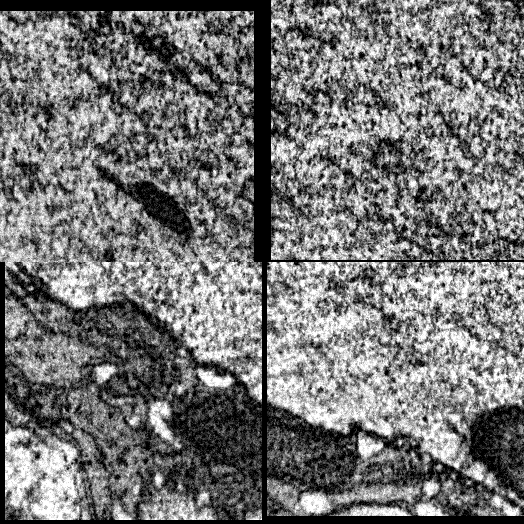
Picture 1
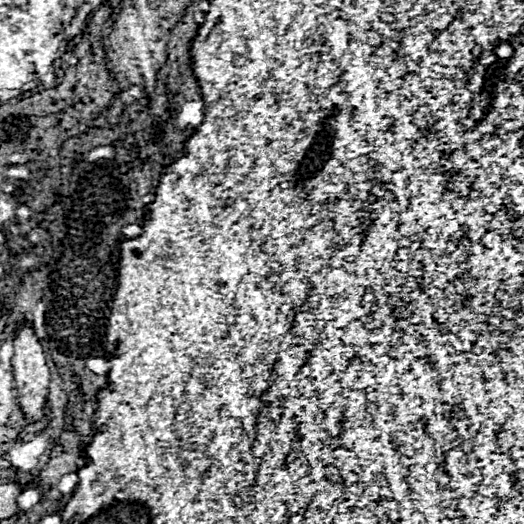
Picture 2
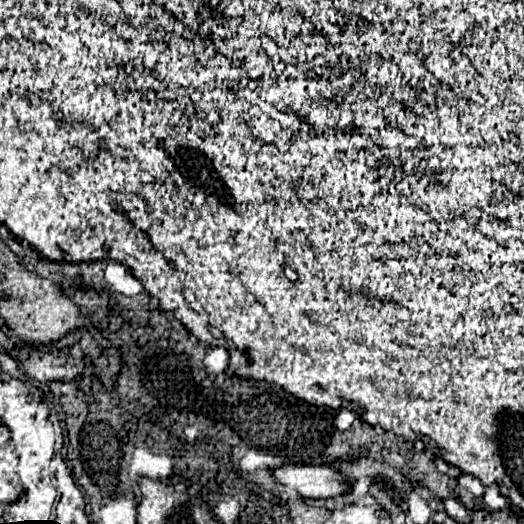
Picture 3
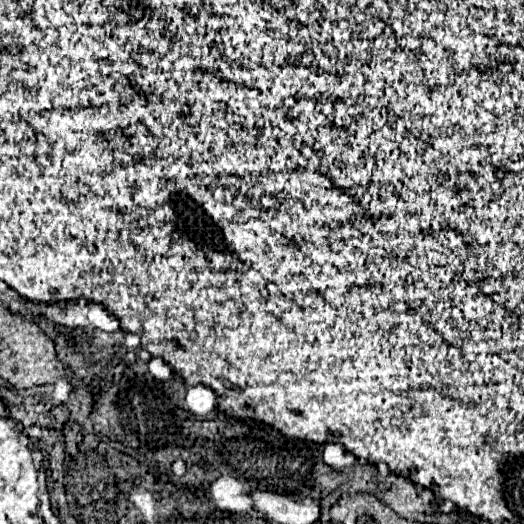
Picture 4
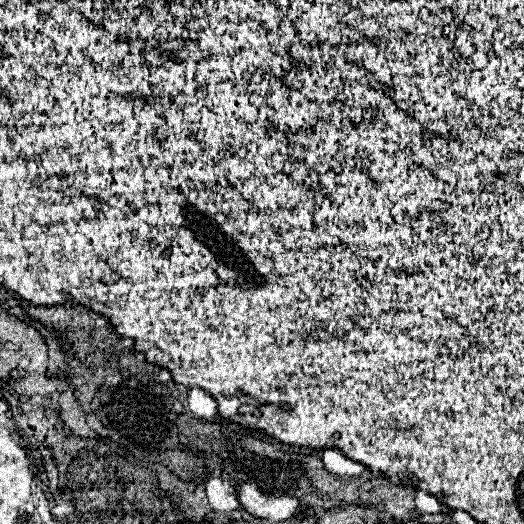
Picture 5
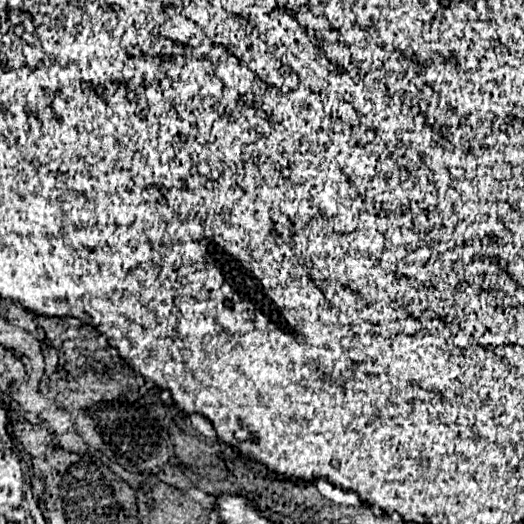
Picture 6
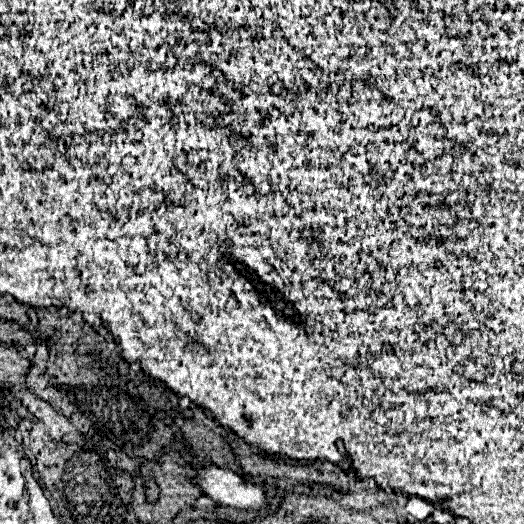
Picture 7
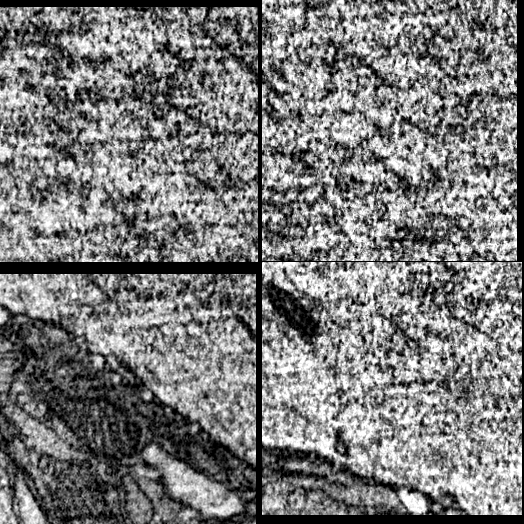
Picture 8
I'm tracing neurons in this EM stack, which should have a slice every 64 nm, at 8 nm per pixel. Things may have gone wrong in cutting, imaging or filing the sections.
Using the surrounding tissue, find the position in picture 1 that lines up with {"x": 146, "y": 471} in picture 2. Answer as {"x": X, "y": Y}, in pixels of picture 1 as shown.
{"x": 476, "y": 417}

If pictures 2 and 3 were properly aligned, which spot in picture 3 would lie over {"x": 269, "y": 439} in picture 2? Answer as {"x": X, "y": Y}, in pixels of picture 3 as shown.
{"x": 454, "y": 263}

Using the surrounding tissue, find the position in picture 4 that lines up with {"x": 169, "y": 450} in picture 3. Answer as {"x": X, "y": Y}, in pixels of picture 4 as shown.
{"x": 157, "y": 484}

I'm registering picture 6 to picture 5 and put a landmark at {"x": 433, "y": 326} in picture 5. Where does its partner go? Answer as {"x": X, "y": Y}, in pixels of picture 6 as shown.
{"x": 436, "y": 356}

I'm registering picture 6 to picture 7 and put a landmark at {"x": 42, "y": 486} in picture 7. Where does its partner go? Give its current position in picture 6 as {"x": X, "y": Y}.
{"x": 38, "y": 496}

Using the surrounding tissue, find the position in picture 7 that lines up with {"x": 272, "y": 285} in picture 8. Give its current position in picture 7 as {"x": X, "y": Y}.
{"x": 274, "y": 295}

